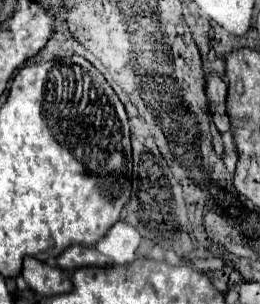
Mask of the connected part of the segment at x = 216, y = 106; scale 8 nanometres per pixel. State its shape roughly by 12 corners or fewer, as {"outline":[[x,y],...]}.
{"outline":[[208,72],[206,86],[210,114],[220,132],[230,130],[226,114],[226,84]]}

